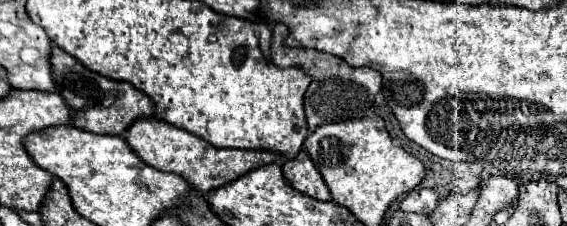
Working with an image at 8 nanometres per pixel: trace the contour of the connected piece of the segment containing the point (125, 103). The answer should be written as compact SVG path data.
M52 46L50 66L60 96L64 98L68 108L72 108L74 114L72 126L80 130L88 130L96 134L122 134L130 126L130 122L138 118L154 116L152 100L144 92L136 90L128 82L116 82L88 70L84 64L80 64L76 58L66 54L58 46Z

